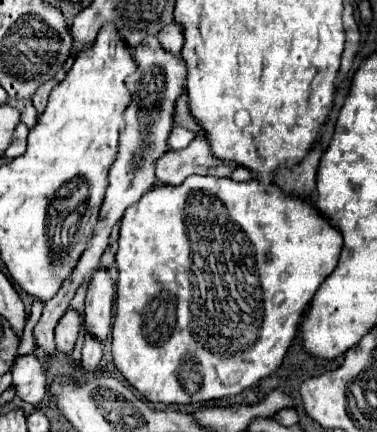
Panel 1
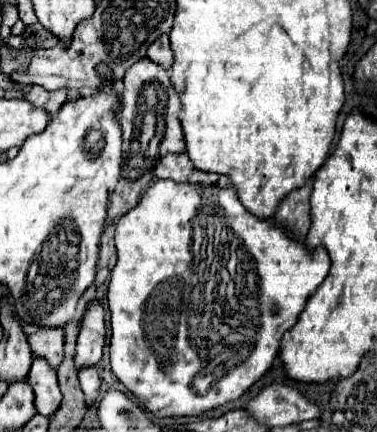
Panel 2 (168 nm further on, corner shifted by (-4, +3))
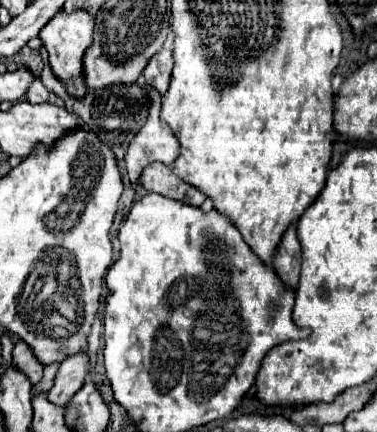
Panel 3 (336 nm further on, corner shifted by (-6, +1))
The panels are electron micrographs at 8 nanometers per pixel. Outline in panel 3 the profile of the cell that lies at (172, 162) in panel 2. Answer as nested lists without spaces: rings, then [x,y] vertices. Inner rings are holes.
[[[150,163],[144,167],[142,175],[140,175],[140,185],[148,191],[148,193],[158,193],[170,199],[178,199],[186,205],[192,207],[200,207],[204,203],[204,195],[200,191],[196,191],[194,187],[182,183],[166,165],[162,163]]]

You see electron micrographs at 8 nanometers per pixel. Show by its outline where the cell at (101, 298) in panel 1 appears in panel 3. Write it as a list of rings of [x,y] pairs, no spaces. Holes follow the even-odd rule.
[[[86,353],[72,355],[66,361],[60,363],[60,369],[56,373],[52,389],[46,393],[48,401],[52,401],[58,407],[66,407],[72,395],[86,383],[88,377],[88,357]]]

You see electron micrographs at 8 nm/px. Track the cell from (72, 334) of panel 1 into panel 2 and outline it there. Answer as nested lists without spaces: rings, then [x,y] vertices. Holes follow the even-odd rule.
[[[40,327],[28,337],[32,353],[48,359],[52,367],[58,367],[64,359],[64,329],[44,329]]]

